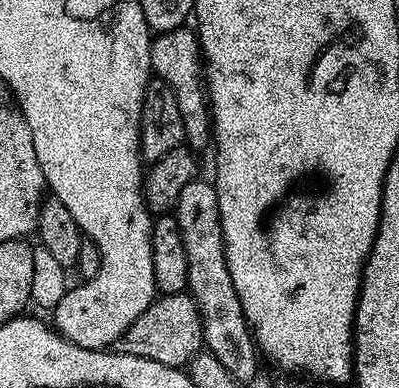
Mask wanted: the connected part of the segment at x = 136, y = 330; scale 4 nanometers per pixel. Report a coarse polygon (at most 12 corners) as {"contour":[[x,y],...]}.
{"contour":[[190,293],[156,297],[118,349],[186,367],[204,349]]}

